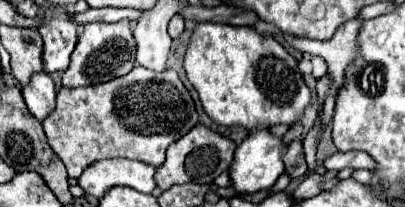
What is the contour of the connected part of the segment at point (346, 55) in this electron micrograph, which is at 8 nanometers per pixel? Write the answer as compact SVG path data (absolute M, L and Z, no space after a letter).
M360 19L346 21L344 25L340 25L336 29L334 37L328 41L312 41L312 39L305 38L297 38L292 41L289 35L283 35L285 40L291 43L294 48L306 51L310 55L318 55L318 57L326 59L326 63L328 63L328 75L332 75L334 87L332 87L332 91L326 97L324 107L322 107L324 109L322 111L322 127L326 127L328 121L332 119L334 97L336 97L338 89L342 87L344 69L356 57L356 35L358 35L360 25L362 25Z

